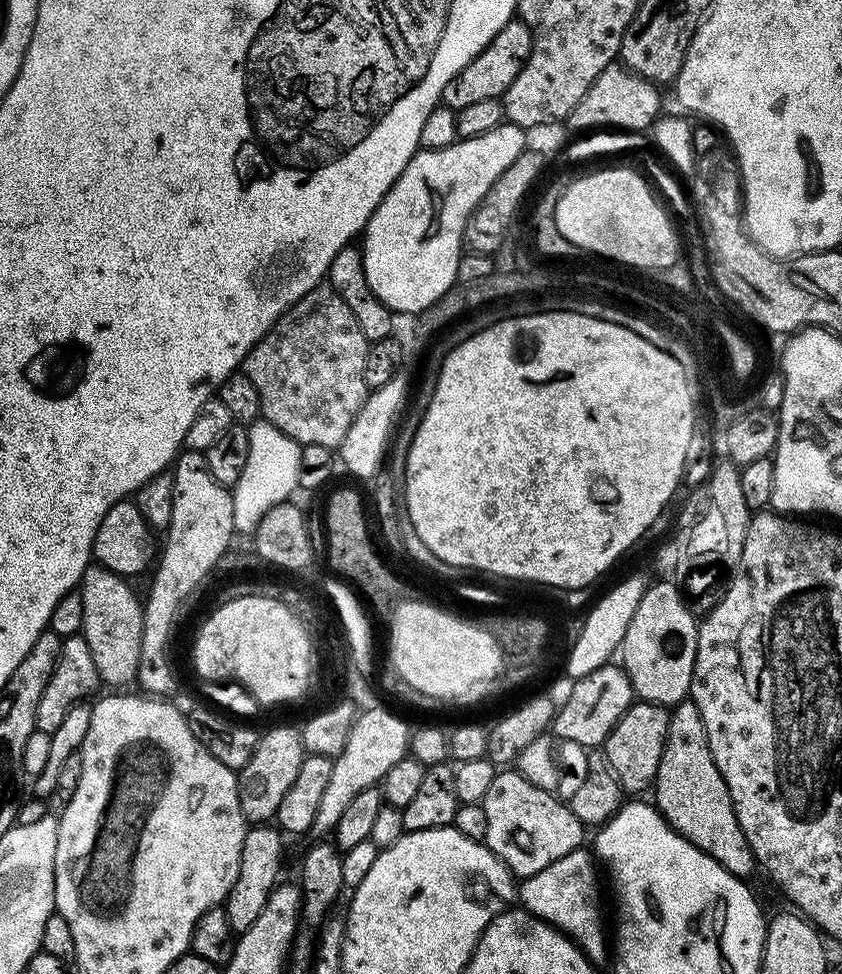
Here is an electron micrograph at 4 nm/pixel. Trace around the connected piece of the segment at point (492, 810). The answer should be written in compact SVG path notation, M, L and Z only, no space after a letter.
M519 770L497 771L486 798L482 801L486 810L486 843L513 876L523 878L546 870L550 862L566 858L575 848L585 843L586 826L547 788L534 786Z

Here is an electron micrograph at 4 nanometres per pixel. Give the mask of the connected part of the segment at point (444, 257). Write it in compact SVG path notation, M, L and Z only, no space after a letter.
M507 122L499 124L490 134L478 134L478 138L457 139L445 148L426 148L416 151L410 162L398 174L394 186L382 198L382 202L368 219L362 233L364 273L373 292L393 314L412 312L419 314L429 308L442 294L446 294L457 283L456 271L462 255L464 227L472 211L501 176L526 151L525 129Z

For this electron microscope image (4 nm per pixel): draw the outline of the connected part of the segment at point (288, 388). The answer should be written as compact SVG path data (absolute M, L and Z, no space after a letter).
M317 291L314 300L312 296L298 298L290 310L282 313L272 329L248 351L242 370L258 390L263 419L282 430L282 434L286 434L295 444L326 446L336 450L346 438L350 422L354 422L358 410L362 410L368 399L370 389L366 386L362 369L366 367L370 342L362 334L358 318L351 315L346 320L348 336L312 336L312 328L308 324L302 325L300 332L296 328L288 328L288 324L296 319L311 318L312 302L315 300L320 307L316 312L317 318L326 319L328 312L324 307L328 304L329 293L325 292Z

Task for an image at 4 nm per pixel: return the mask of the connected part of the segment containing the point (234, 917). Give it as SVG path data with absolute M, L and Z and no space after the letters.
M271 823L257 824L249 827L244 833L242 842L242 862L238 862L238 878L234 878L234 886L224 899L222 907L226 910L226 918L230 918L233 933L239 934L250 930L254 922L258 922L258 914L266 910L270 894L281 883L280 871L284 868L284 840L279 827Z

